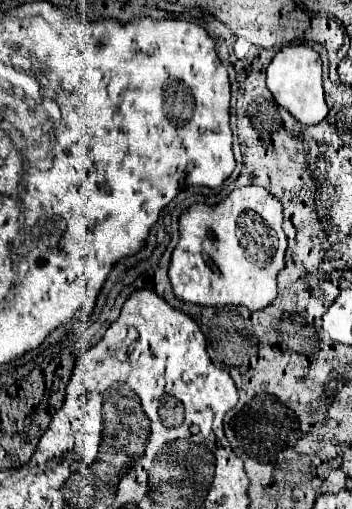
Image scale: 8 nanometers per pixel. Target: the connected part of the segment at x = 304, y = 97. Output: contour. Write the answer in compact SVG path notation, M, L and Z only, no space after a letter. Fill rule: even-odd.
M308 45L282 47L272 59L272 63L268 65L266 83L276 103L284 107L302 125L316 125L326 117L328 107L324 101L324 89L322 89L322 61L312 47Z

